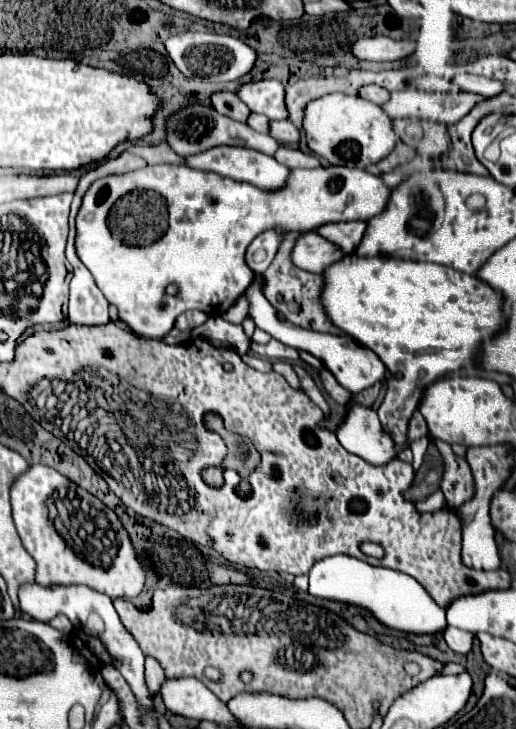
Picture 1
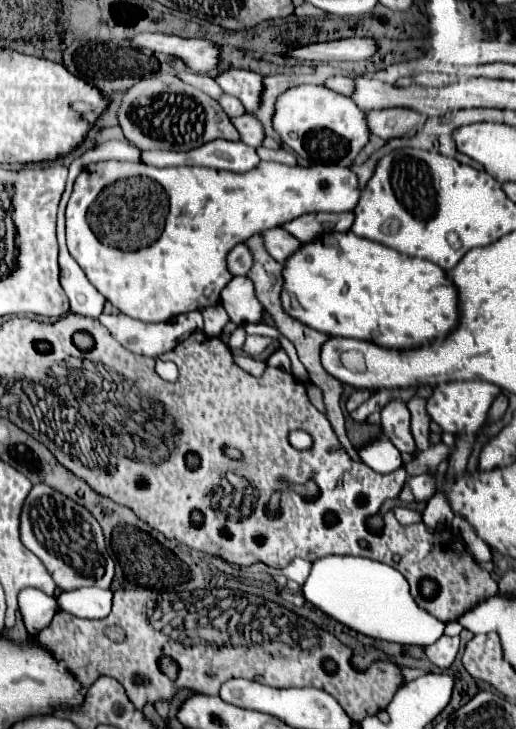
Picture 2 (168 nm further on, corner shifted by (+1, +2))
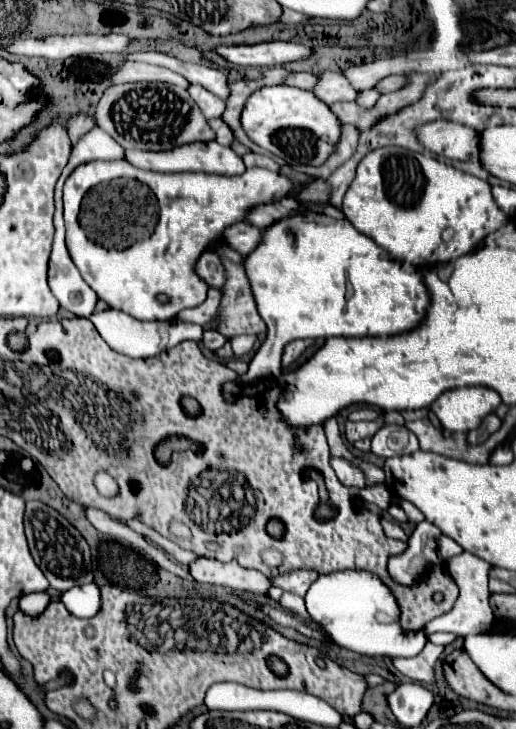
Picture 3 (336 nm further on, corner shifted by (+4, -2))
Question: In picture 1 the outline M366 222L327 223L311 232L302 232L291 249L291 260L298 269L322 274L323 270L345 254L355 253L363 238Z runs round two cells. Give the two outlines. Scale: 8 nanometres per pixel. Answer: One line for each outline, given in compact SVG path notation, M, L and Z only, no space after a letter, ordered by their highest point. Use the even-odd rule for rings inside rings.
M345 221L337 223L327 223L314 229L322 239L327 239L330 243L346 254L355 253L359 242L363 238L366 222Z
M314 231L302 232L291 249L291 260L298 269L306 272L322 274L323 270L335 261L340 261L346 253L337 246L322 239Z

